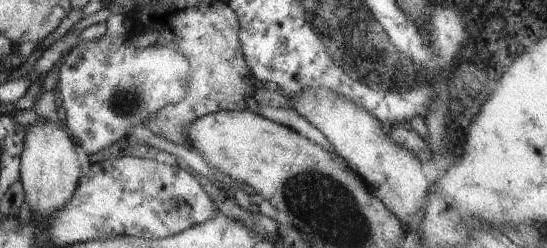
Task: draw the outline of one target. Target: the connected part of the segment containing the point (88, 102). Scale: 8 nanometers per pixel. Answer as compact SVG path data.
M105 34L99 38L92 40L82 40L76 43L63 57L62 64L59 67L59 81L56 87L60 88L60 96L62 98L62 107L65 110L67 127L72 130L72 134L78 138L77 140L83 146L85 146L87 153L93 154L108 148L110 144L116 144L119 140L126 137L126 132L134 126L140 125L145 118L148 118L151 114L154 114L158 109L165 107L169 104L180 103L185 97L187 90L189 89L189 74L191 73L191 66L186 55L182 51L170 48L169 46L162 45L162 43L156 43L143 48L135 48L130 43L130 36L126 35L110 35Z

